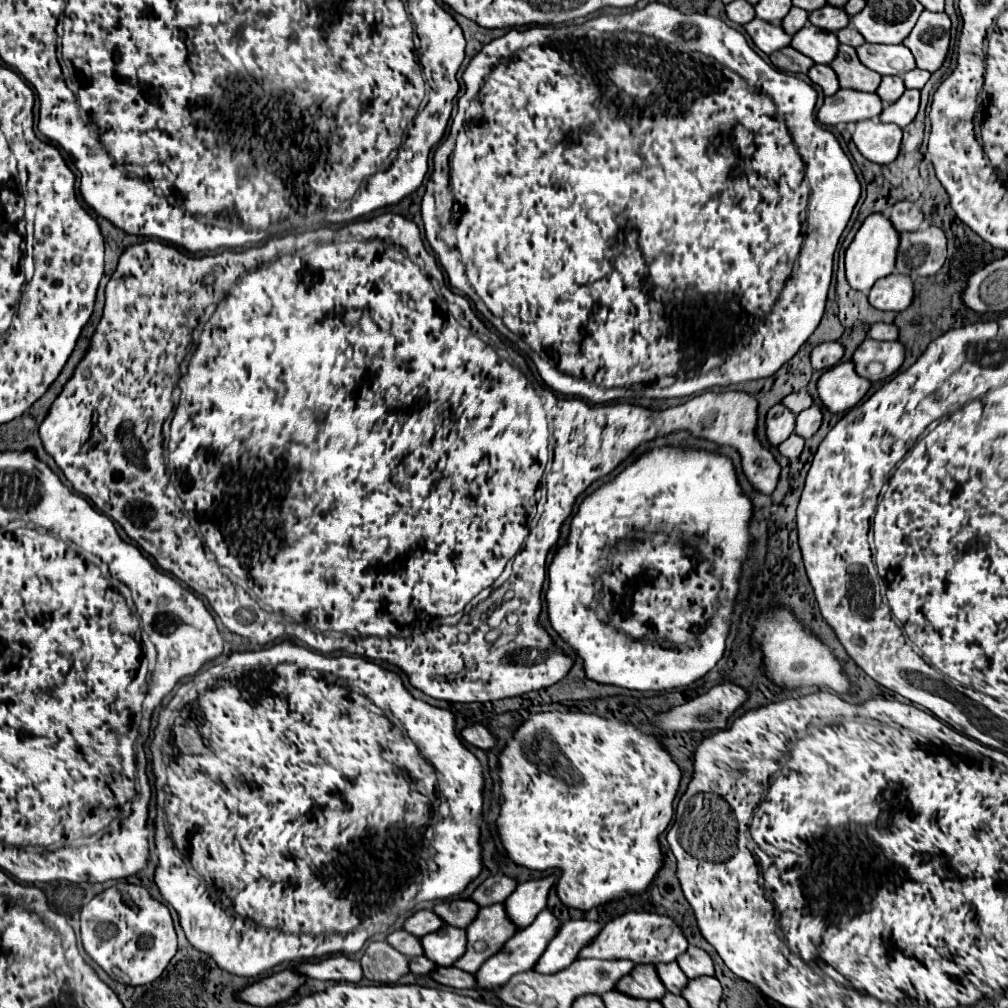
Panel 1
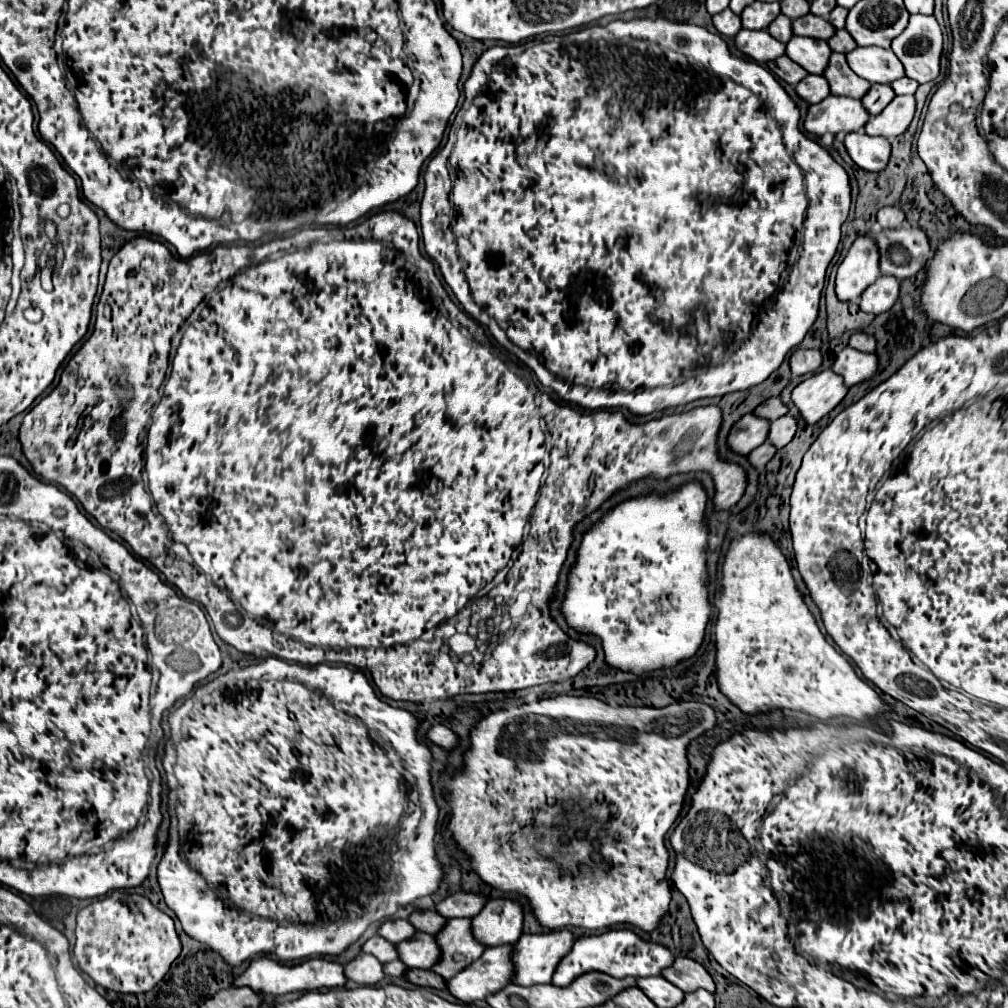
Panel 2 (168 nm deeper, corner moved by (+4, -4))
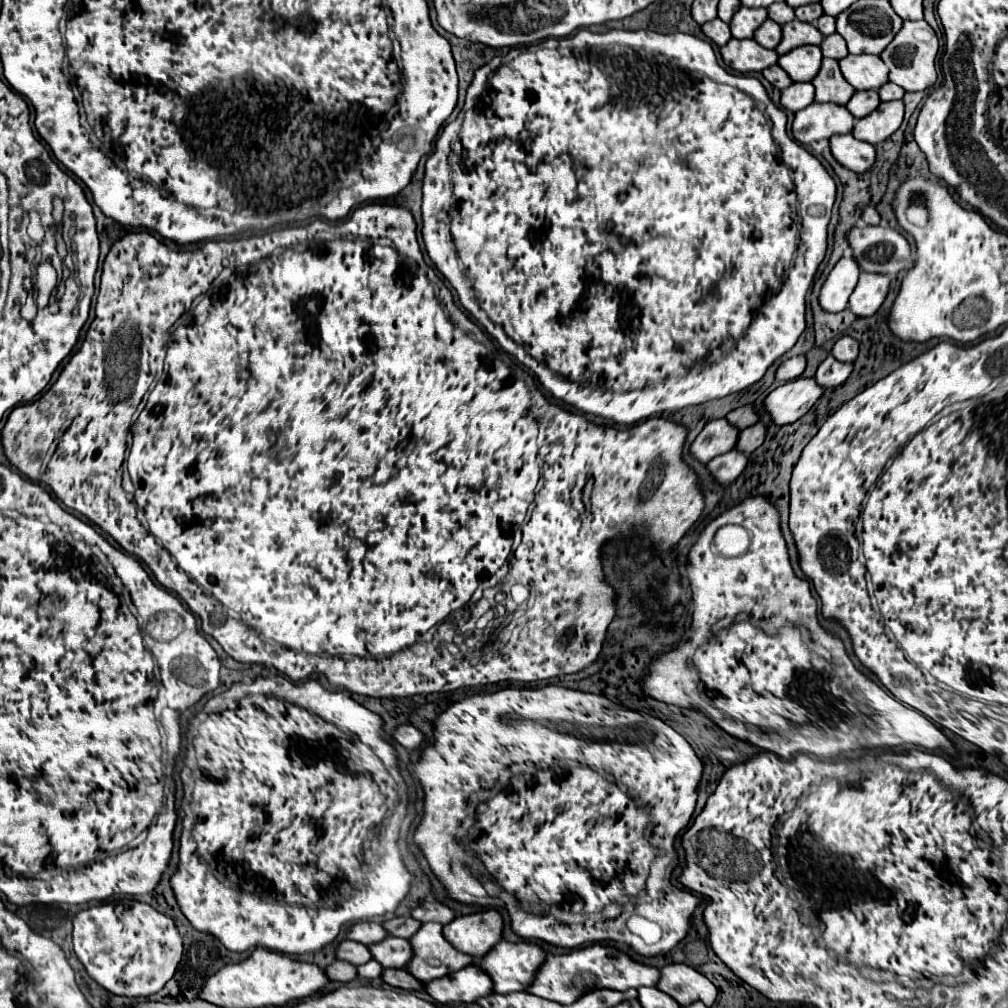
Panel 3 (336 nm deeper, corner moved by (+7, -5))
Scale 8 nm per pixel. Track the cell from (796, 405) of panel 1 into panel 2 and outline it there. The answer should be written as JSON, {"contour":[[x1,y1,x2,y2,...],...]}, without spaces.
{"contour":[[768,398,766,402,762,402,754,410,754,414,756,416,762,416,762,418,768,418,768,420,776,420,776,418,788,414,788,406,780,398]]}

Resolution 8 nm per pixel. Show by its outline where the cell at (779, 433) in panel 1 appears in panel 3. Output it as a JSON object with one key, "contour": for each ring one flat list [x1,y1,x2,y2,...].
{"contour":[[715,419,709,421,701,433,695,437,695,441,689,445,689,453,699,461,707,463,717,455,723,455,731,451,737,443,739,431,731,427,725,419]]}

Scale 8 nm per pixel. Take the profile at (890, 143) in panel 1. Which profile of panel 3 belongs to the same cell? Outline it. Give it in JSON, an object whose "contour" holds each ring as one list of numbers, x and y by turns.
{"contour":[[833,135,829,139,835,161,855,173,865,173,875,163,875,147,857,141,853,135]]}

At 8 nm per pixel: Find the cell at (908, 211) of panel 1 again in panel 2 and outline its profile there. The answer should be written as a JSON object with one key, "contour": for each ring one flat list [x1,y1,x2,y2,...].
{"contour":[[886,206,878,212,878,224,882,228,898,228,904,224,904,220,906,220,906,216,904,216,902,208,898,208,898,206]]}

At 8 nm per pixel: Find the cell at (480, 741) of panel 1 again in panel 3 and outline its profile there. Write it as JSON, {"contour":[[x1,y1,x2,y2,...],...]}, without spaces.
{"contour":[[399,725,395,731,393,731,393,739,403,745,405,749,415,749,423,743,423,733,419,729,415,729,413,725]]}

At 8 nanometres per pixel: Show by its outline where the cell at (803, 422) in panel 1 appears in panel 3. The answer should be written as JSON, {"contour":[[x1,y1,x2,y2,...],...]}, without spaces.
{"contour":[[757,423,757,425,751,425,751,427,743,429,743,431,739,431,735,449,737,449,737,451,743,451,745,455,753,453,753,451,763,443,763,439,765,439,765,431,767,431,767,429,765,429,763,423]]}

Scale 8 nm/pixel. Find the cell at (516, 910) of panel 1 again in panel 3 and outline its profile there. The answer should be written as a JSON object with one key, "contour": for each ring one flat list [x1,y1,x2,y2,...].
{"contour":[[487,909,471,915,459,915,443,927,447,941,461,953,473,959,483,957,495,943,501,941,503,919,499,911]]}

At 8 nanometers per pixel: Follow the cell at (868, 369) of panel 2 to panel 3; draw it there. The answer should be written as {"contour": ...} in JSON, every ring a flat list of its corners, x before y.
{"contour":[[827,357,819,365,819,369,815,373,815,381,821,387,839,387,849,377,851,371,853,371,851,363,841,363,841,361,833,359,833,357]]}

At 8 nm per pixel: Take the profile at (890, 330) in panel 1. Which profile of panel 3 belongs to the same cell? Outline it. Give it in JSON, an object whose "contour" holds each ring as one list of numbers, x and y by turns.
{"contour":[[843,335,835,341,833,349,831,349,831,355,837,359,837,361,843,361,843,363,853,363,855,357,859,353,859,345,853,337,849,335]]}

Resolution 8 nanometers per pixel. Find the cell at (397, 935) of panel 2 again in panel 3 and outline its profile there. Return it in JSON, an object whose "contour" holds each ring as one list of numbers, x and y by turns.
{"contour":[[363,921,363,923,355,923,349,927,347,931,347,939,353,939,357,943,363,945,371,945,371,943,379,943,387,937,387,931,383,929,383,925,373,923,373,921]]}

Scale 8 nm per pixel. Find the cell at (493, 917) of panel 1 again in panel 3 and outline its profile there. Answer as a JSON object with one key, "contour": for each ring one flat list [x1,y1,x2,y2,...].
{"contour":[[423,923,409,943,413,943,413,961,405,969,423,983,445,977,473,961,471,955,459,953,445,941,439,923]]}

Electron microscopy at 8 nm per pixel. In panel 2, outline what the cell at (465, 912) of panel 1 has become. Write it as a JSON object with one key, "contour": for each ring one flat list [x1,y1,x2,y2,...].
{"contour":[[414,910,408,920,416,926,416,930,428,934,438,934,446,924,446,918,440,916,436,910]]}

